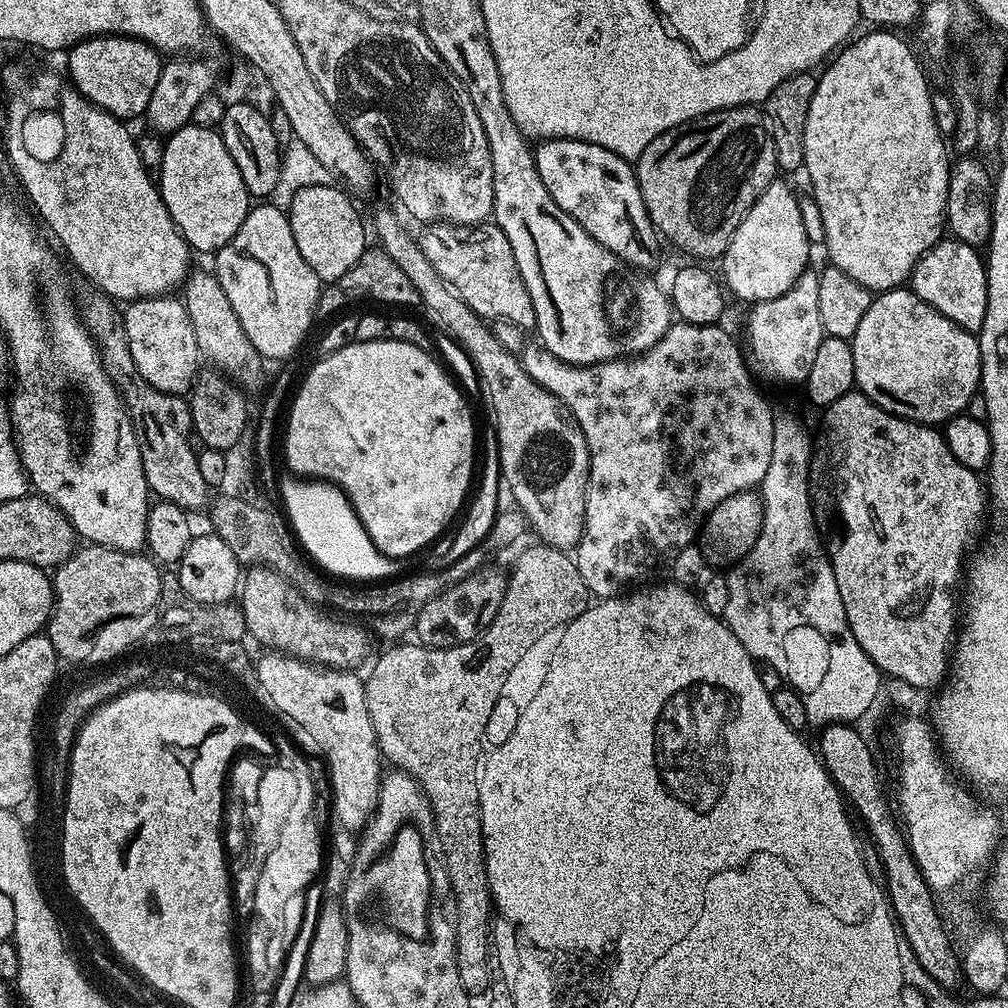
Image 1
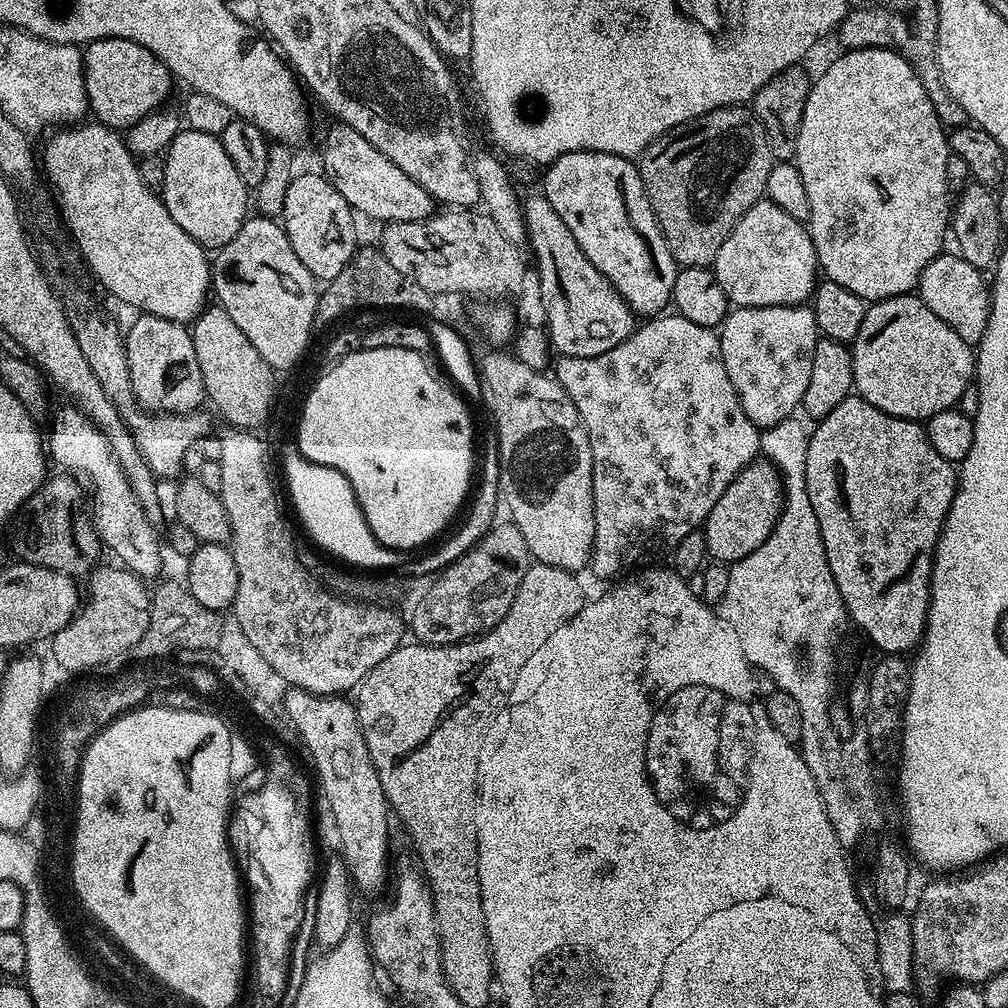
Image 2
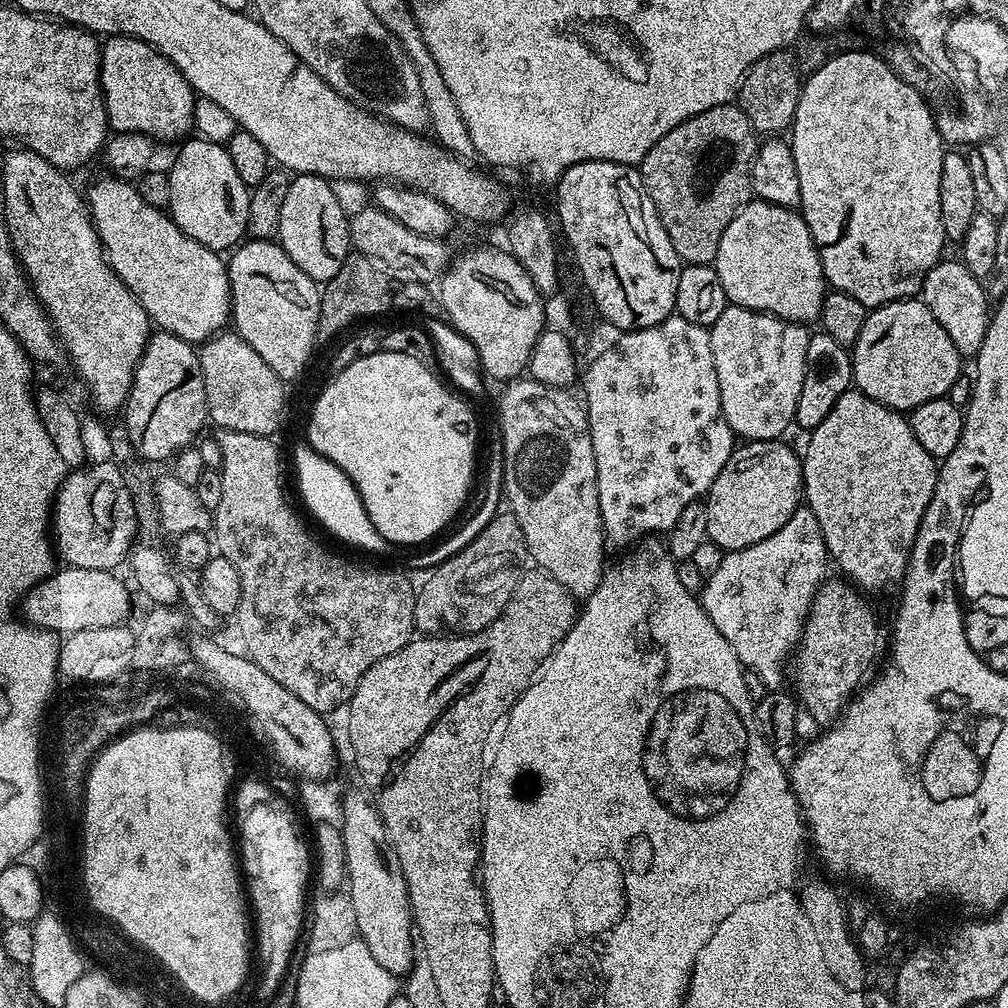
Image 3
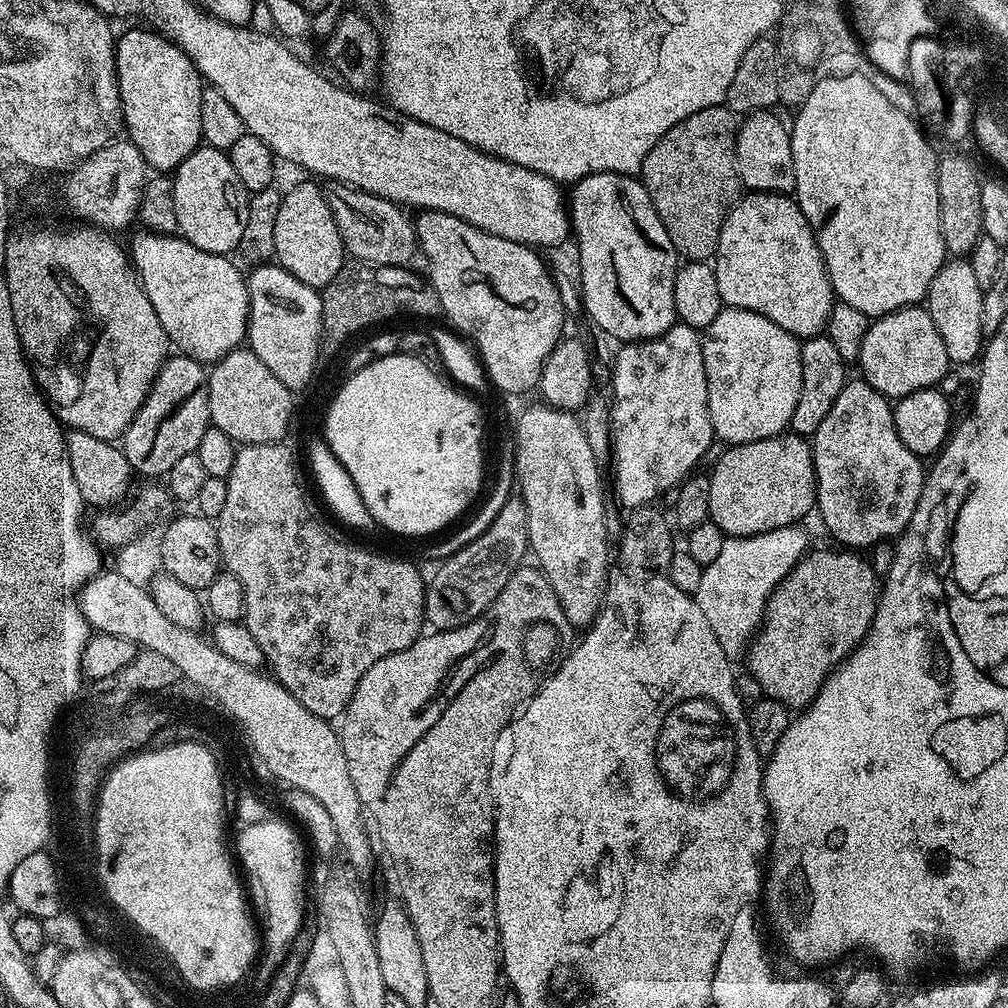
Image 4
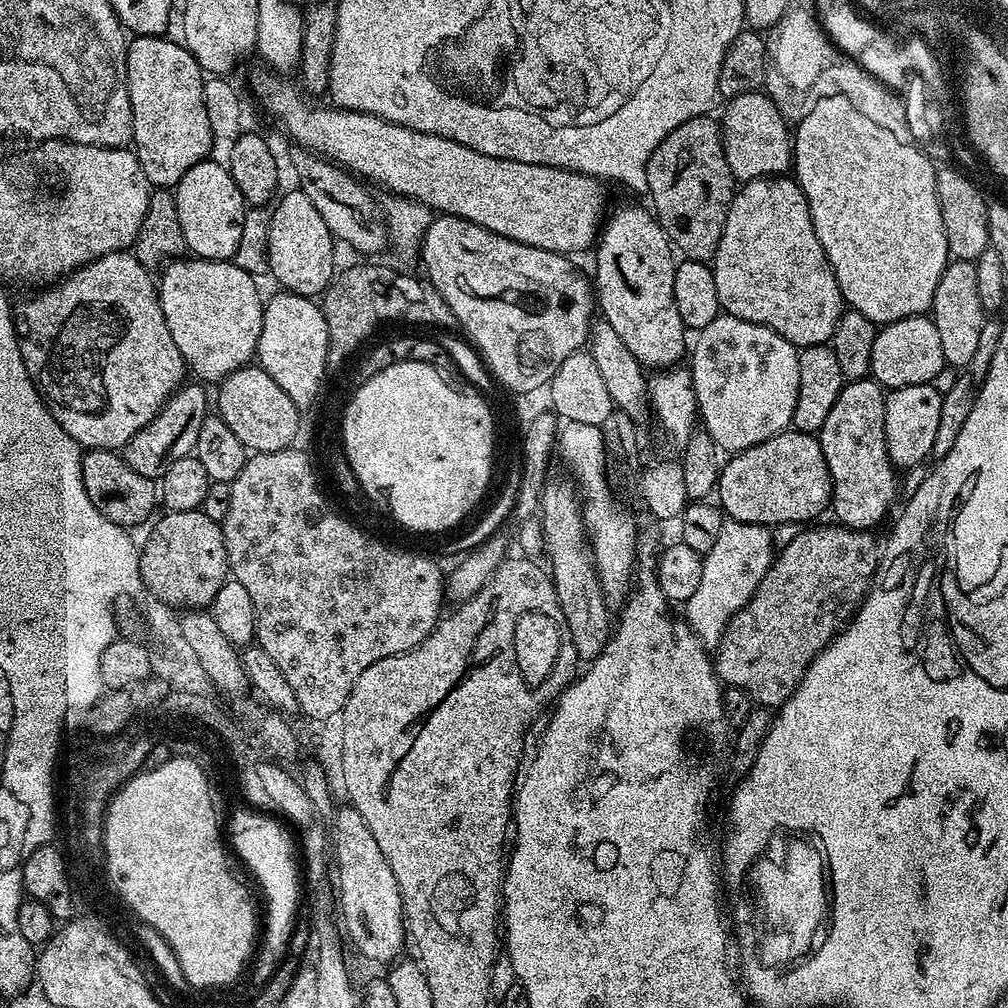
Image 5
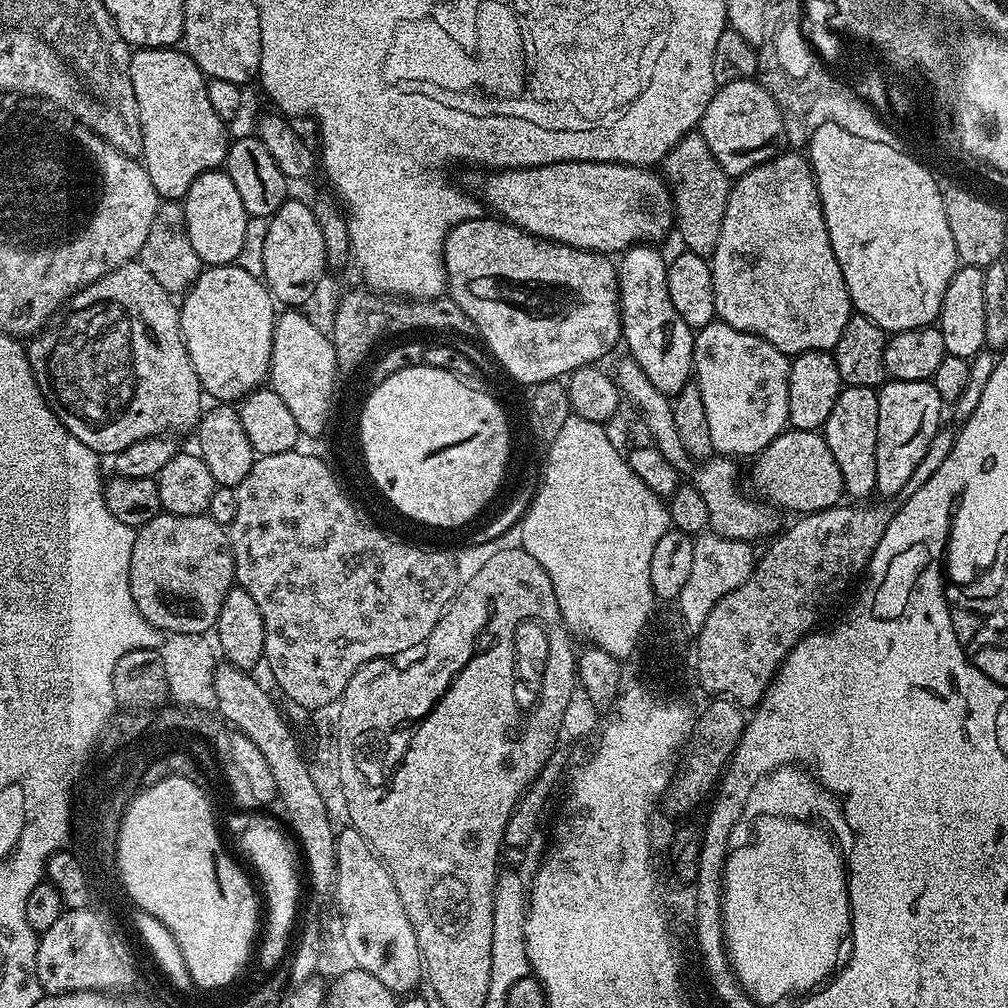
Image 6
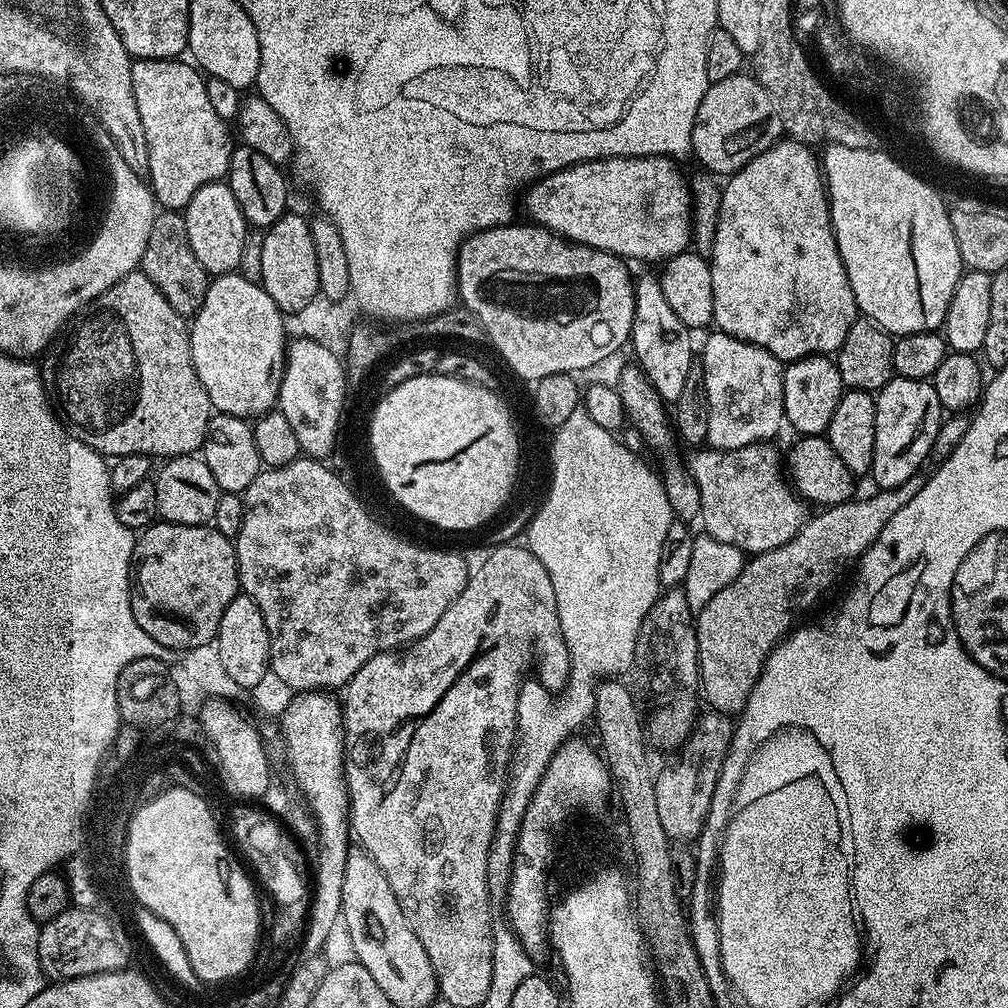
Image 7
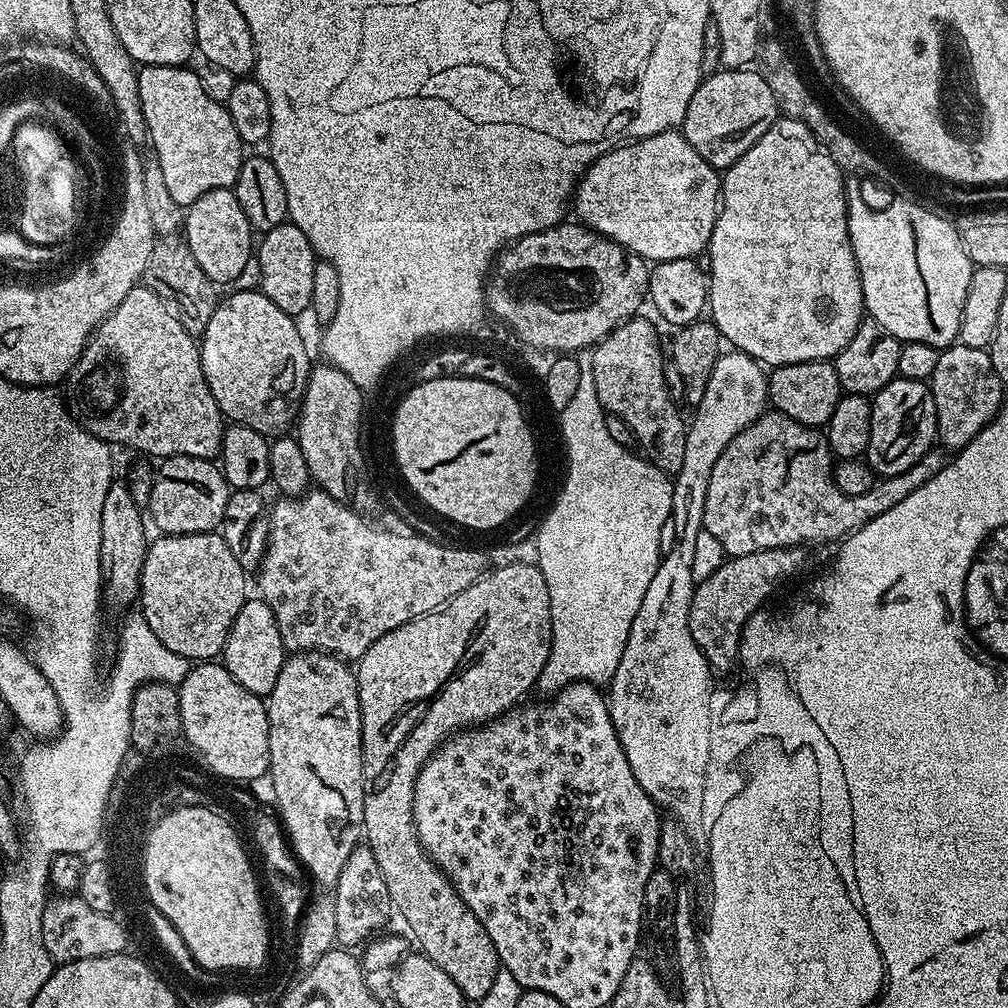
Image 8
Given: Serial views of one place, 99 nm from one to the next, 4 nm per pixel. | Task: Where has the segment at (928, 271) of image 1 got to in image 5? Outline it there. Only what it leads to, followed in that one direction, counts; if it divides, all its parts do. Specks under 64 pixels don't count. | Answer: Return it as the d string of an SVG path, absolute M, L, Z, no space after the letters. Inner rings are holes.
M952 260L944 267L944 273L938 278L938 290L934 290L930 319L938 326L945 365L957 370L967 369L986 321L984 307L978 299L978 274L973 261Z

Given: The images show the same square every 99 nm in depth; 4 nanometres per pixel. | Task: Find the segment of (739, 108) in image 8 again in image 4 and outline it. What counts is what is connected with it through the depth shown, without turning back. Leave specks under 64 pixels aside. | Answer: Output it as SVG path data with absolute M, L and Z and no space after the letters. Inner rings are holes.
M772 110L753 112L739 121L736 129L736 175L745 189L792 194L796 191L792 137L776 114Z

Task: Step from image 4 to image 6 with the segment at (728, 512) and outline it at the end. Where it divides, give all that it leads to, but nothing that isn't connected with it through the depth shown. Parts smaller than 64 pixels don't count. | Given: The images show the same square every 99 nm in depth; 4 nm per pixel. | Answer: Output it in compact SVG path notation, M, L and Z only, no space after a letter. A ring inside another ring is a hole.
M785 430L774 437L755 457L752 468L752 484L767 503L785 513L807 514L835 508L845 499L842 470L830 454L823 435L819 431L801 432Z

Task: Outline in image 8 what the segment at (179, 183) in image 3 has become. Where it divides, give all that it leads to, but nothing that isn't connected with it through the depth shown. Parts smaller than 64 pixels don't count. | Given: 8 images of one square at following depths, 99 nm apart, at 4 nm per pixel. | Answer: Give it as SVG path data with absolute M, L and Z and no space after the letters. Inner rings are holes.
M232 188L210 190L187 205L182 236L198 266L202 266L217 286L231 285L232 280L242 274L246 262L254 259L254 229Z

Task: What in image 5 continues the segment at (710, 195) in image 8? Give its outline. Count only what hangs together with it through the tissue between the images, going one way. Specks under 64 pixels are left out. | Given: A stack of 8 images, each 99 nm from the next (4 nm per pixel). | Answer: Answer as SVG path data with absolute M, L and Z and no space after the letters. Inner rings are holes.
M263 71L253 78L252 88L256 91L257 98L264 103L265 110L296 139L295 143L299 147L307 148L317 156L327 157L349 173L365 181L373 180L374 183L389 188L389 193L420 200L437 213L461 216L463 220L488 228L494 234L502 234L506 238L538 246L542 250L573 254L572 252L580 252L583 248L591 249L597 243L598 233L606 219L605 185L597 177L587 176L585 172L573 172L571 168L494 158L487 151L470 150L470 146L462 146L462 142L454 142L438 134L419 132L401 124L391 124L374 114L313 102L302 95L296 84L287 84L284 81L287 79L271 71Z

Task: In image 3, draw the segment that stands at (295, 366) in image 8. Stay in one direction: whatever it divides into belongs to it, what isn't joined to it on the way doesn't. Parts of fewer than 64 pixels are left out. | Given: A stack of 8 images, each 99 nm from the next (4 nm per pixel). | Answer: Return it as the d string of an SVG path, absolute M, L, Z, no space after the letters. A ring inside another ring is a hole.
M112 176L94 181L88 192L86 188L92 225L104 245L108 265L138 298L159 331L172 332L193 346L225 331L232 314L232 295L221 253L194 242L165 209L150 206L135 183Z

